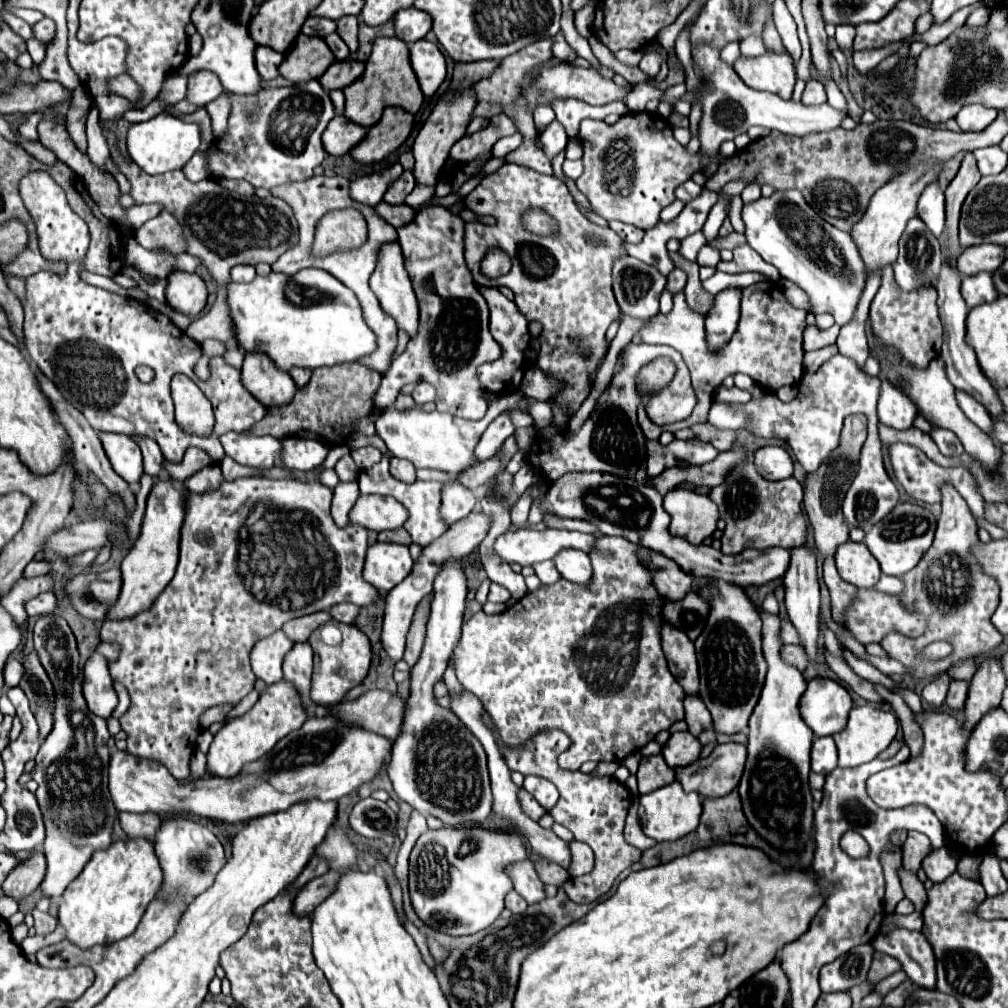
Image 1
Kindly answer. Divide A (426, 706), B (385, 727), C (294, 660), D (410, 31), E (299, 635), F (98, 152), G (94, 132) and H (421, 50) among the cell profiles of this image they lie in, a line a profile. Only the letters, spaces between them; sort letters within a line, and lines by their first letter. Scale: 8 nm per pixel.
A
B
C
D
E
F G
H

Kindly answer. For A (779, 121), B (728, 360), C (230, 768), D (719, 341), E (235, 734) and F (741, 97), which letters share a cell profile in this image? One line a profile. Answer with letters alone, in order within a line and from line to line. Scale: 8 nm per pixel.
A F
B
C E
D

